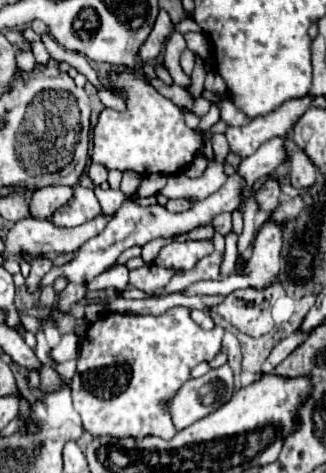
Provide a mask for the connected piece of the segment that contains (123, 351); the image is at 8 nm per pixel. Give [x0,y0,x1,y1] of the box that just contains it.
[70,306,224,438]

